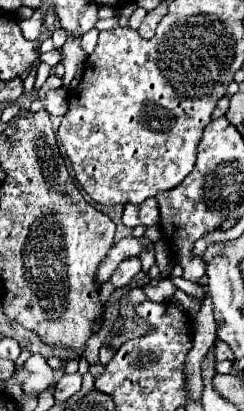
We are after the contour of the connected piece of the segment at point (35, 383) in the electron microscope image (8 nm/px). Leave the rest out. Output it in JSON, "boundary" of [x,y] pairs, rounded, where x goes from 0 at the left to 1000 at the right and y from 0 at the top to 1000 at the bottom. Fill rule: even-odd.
{"boundary":[[[139,861],[139,866],[123,866],[98,881],[98,891],[74,900],[66,920],[90,934],[90,949],[107,959],[164,959],[164,954],[180,954],[189,944],[213,939],[221,905],[189,886],[189,871],[180,866]]]}

